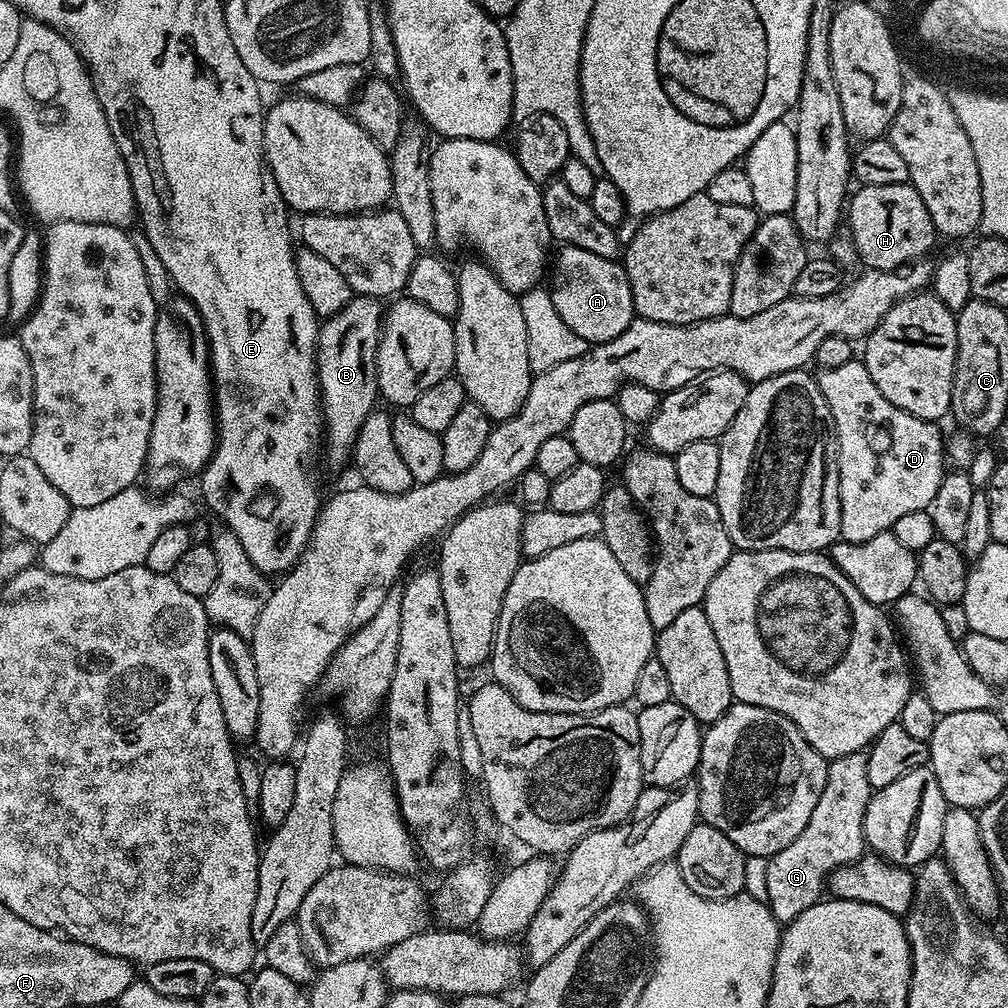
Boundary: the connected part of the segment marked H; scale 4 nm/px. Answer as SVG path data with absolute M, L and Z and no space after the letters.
M911 183L898 186L860 186L851 193L846 204L846 224L850 231L850 239L855 248L855 255L859 263L864 263L865 269L877 268L887 272L895 272L913 262L927 257L932 243L938 240L938 233L934 222L930 222L930 214L922 203L918 190Z

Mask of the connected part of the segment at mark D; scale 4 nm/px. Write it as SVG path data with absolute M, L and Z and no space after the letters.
M856 358L845 365L823 369L816 376L816 384L832 411L836 434L836 457L840 471L840 540L851 544L870 542L870 538L891 530L898 518L923 512L931 506L946 471L946 436L940 433L941 425L914 418L914 414L906 414L898 410L898 406L886 402L878 386L874 386L870 370L866 370L866 366Z

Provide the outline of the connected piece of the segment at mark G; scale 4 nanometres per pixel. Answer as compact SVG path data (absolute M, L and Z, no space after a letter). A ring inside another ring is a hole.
M855 752L849 756L828 761L826 786L822 790L822 798L818 798L818 806L814 806L814 814L810 814L810 822L806 822L806 830L802 830L802 834L798 834L798 838L794 838L794 842L790 842L786 850L767 857L766 894L768 898L766 903L781 926L787 926L800 914L820 903L825 895L829 876L839 868L855 864L861 856L865 855L864 819L866 806L874 791L870 786L870 777L866 775L867 761L868 757L864 752Z

